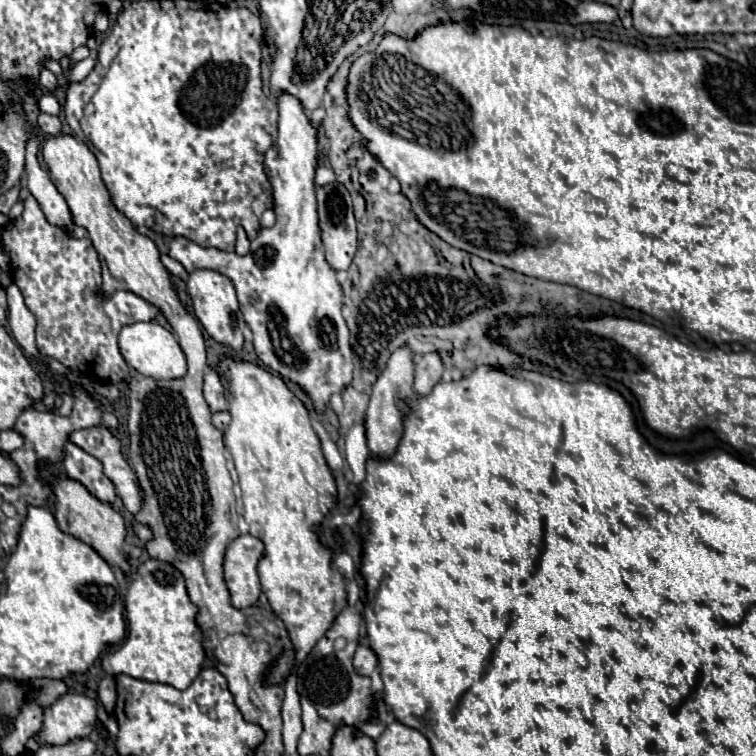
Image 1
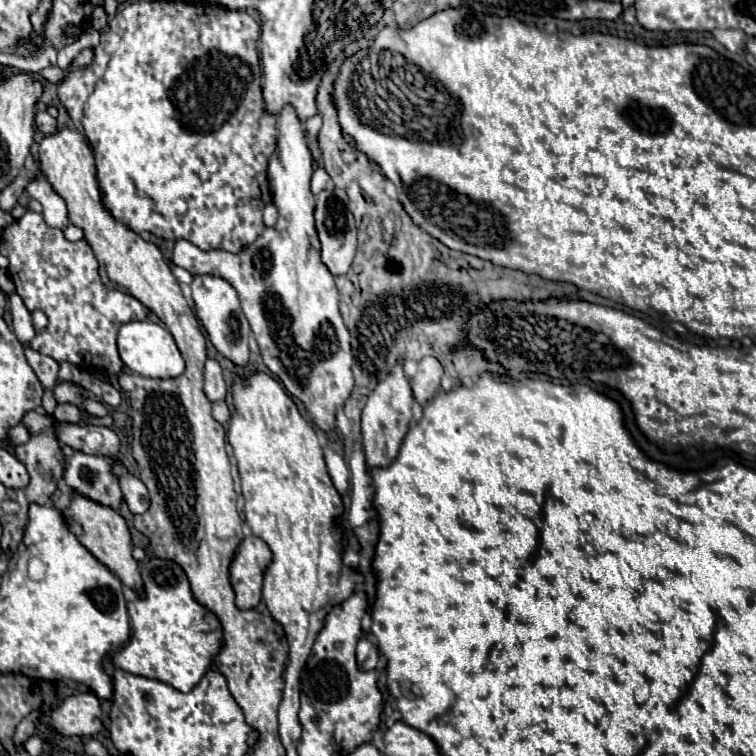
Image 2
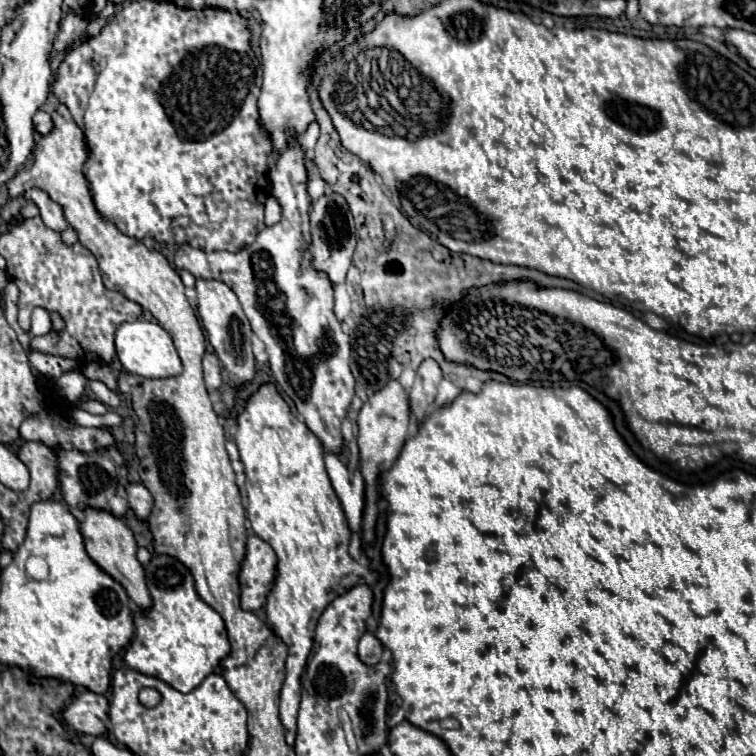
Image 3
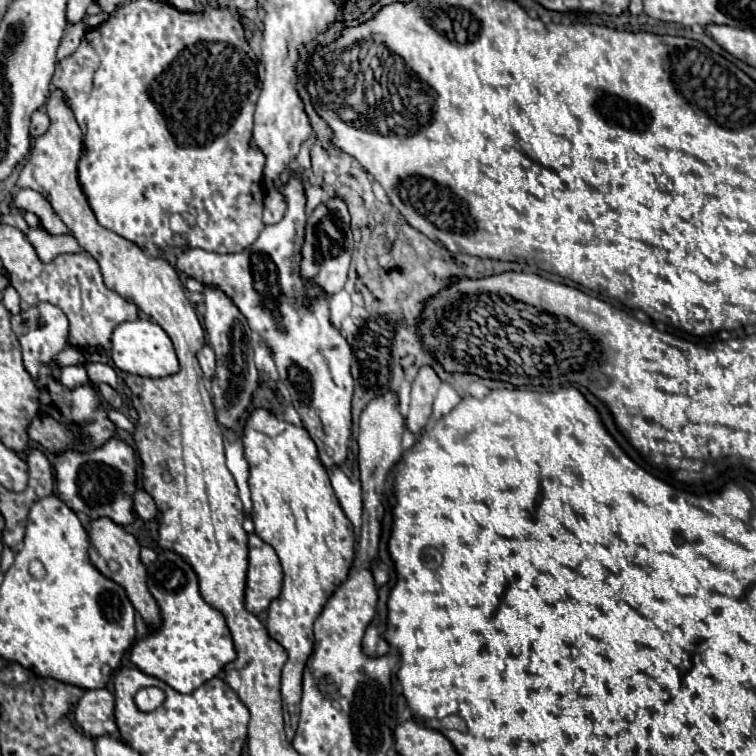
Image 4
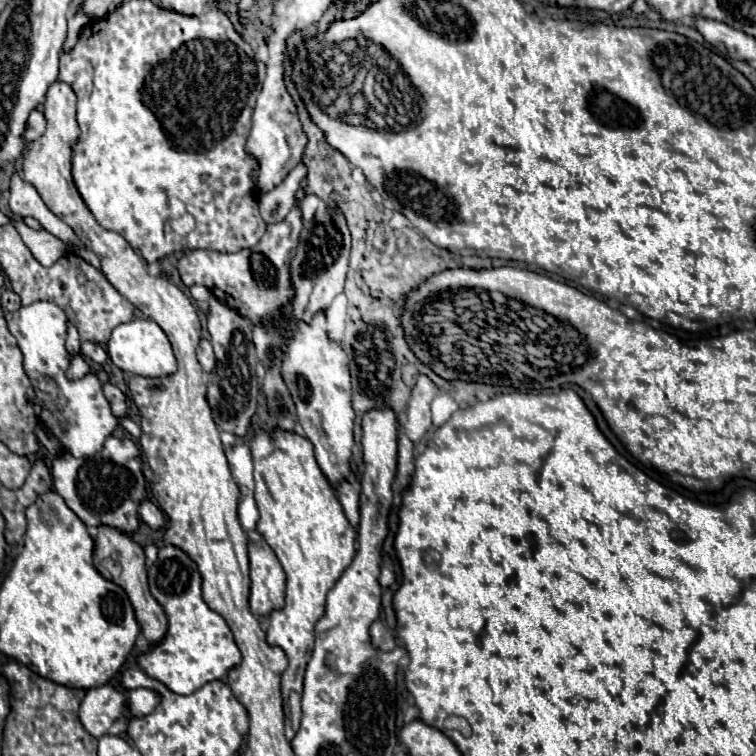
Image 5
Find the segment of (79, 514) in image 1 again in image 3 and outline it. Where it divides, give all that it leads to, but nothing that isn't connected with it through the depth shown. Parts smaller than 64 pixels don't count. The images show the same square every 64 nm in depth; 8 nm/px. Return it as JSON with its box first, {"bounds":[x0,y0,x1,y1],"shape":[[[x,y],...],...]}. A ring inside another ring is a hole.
{"bounds":[80,512,152,612],"shape":[[[84,512],[86,518],[80,524],[82,536],[84,536],[84,544],[86,544],[86,552],[88,556],[106,572],[110,574],[116,582],[120,582],[128,596],[136,602],[136,606],[146,612],[152,608],[152,598],[150,592],[146,588],[146,578],[144,578],[144,568],[136,558],[136,540],[134,534],[130,532],[130,528],[122,522],[116,520],[116,516],[108,516],[108,512]]]}

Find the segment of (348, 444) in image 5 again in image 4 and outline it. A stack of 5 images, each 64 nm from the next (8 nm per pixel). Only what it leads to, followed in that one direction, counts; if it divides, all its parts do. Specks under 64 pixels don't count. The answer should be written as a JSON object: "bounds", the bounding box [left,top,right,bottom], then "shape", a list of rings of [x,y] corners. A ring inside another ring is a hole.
{"bounds":[176,180,352,470],"shape":[[[278,180],[278,188],[288,200],[288,212],[278,224],[266,226],[252,248],[236,254],[216,254],[200,248],[188,248],[178,256],[176,270],[202,282],[204,286],[222,290],[268,344],[280,382],[290,392],[292,404],[302,418],[302,426],[318,448],[320,462],[330,470],[346,462],[348,442],[352,438],[352,352],[344,336],[330,324],[328,298],[320,298],[308,308],[304,306],[306,284],[300,280],[298,272],[300,244],[304,242],[306,226],[306,196],[300,180]]]}

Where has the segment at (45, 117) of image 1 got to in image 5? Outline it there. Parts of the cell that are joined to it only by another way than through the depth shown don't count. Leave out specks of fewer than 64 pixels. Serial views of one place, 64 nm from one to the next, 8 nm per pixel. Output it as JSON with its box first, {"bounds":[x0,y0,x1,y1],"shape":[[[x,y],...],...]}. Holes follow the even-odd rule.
{"bounds":[24,110,46,144],"shape":[[[32,110],[30,112],[30,116],[28,116],[28,122],[26,122],[26,130],[24,130],[24,142],[28,144],[28,142],[32,142],[32,140],[36,140],[42,132],[44,132],[44,128],[46,128],[46,120],[44,120],[44,116],[42,116],[42,112],[38,112],[38,110]]]}

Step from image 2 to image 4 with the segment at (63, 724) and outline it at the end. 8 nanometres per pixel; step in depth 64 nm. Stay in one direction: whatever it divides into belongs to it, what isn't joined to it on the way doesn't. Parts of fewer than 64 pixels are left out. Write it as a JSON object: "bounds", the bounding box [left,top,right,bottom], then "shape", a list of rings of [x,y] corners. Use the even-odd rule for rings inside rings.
{"bounds":[74,688,116,738],"shape":[[[108,688],[86,690],[74,710],[76,724],[90,736],[98,738],[104,734],[116,734],[114,716],[114,694]]]}

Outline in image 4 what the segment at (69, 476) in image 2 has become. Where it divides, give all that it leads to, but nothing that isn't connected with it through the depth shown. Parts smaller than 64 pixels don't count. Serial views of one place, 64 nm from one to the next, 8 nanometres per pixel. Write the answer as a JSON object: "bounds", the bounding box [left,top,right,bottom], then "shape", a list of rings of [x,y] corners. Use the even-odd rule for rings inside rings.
{"bounds":[54,438,138,526],"shape":[[[112,438],[96,452],[78,454],[66,450],[54,458],[56,470],[56,492],[60,500],[74,512],[86,514],[90,520],[110,518],[120,526],[130,526],[134,522],[134,502],[132,496],[138,486],[136,474],[136,454],[126,442]]]}

